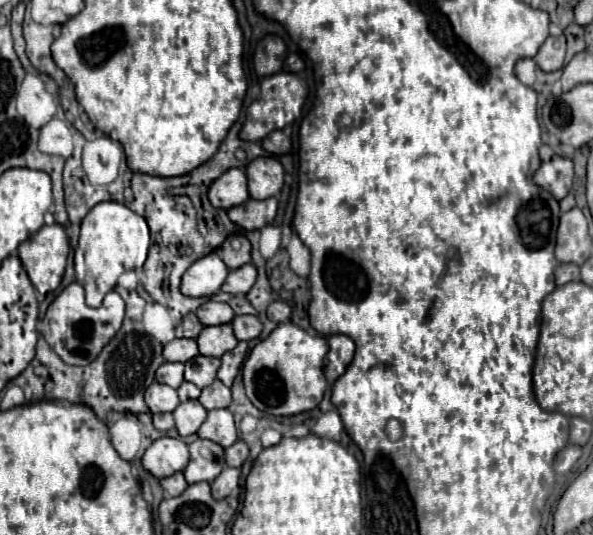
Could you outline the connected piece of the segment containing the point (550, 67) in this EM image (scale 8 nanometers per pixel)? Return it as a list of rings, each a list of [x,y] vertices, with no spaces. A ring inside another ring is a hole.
[[[549,36],[533,60],[545,72],[559,70],[565,60],[565,36]]]

